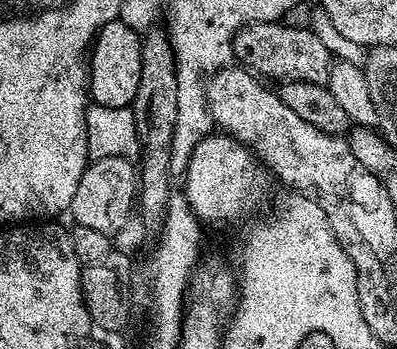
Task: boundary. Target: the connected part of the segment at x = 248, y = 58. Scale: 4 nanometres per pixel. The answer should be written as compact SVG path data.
M281 20L250 22L233 37L233 57L244 69L266 79L310 82L320 86L326 85L331 65L331 55L318 36L303 25L291 27Z

